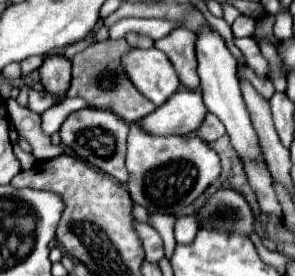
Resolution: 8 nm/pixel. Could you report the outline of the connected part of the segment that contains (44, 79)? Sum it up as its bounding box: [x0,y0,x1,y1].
[41,55,71,99]

